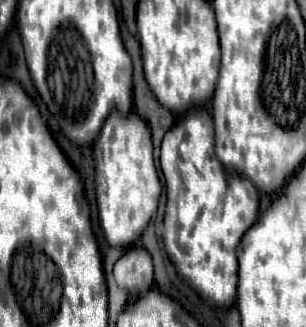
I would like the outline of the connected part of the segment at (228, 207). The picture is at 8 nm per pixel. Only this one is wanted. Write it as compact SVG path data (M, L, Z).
M193 109L179 125L169 129L161 143L161 171L167 183L167 205L165 205L165 233L163 243L177 275L191 285L213 307L233 307L237 291L237 245L243 233L255 223L259 211L259 193L253 183L241 175L227 173L213 151L213 123L209 113Z

